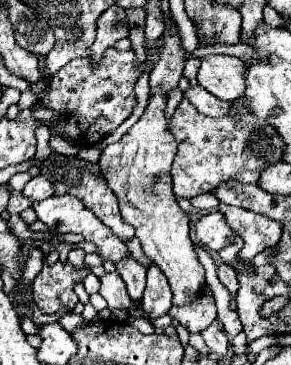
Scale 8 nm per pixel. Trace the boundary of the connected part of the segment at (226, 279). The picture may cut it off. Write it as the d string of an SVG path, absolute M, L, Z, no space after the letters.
M223 263L223 265L219 267L219 281L229 289L229 293L231 294L231 306L233 309L236 309L237 273L235 273L235 269L231 269L231 265Z

